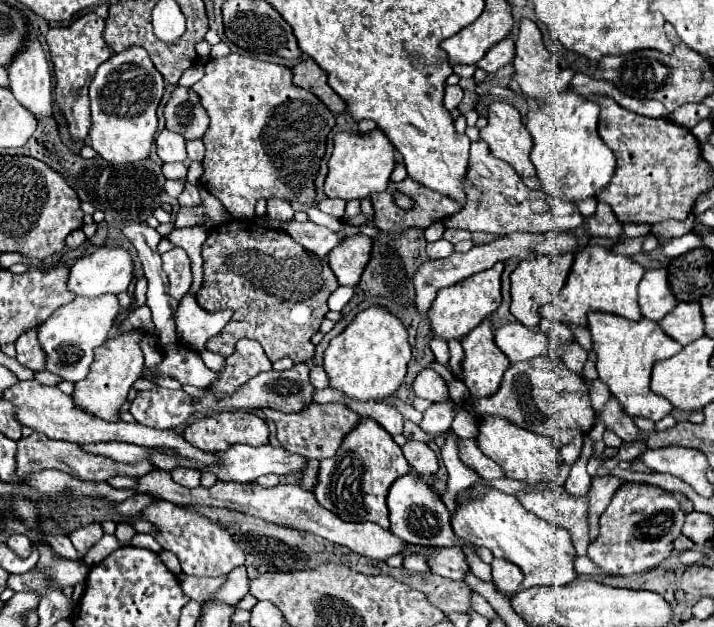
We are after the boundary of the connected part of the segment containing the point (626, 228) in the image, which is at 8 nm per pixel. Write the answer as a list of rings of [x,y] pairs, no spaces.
[[[627,223],[623,224],[623,235],[626,238],[636,238],[646,235],[651,230],[651,226],[647,224]]]

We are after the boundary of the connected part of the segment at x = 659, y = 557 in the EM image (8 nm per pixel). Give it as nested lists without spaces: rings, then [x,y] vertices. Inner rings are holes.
[[[623,483],[609,507],[599,517],[599,537],[589,543],[587,557],[605,573],[635,575],[661,565],[673,553],[673,541],[681,535],[685,513],[669,493],[657,487]]]

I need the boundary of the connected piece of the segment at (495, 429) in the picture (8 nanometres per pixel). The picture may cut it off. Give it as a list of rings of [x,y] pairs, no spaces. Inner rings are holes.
[[[493,415],[493,419],[477,419],[477,423],[479,423],[479,435],[477,435],[479,449],[489,459],[499,463],[509,479],[519,479],[527,481],[529,485],[535,485],[539,481],[553,481],[557,477],[559,447],[553,445],[549,437],[525,431],[523,427],[517,427],[515,423],[509,423],[499,415]]]

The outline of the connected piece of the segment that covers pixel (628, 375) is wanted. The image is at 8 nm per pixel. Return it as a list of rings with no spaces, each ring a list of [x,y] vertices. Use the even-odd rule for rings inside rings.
[[[591,311],[587,315],[587,325],[593,339],[593,349],[597,353],[597,373],[603,383],[609,385],[611,395],[623,405],[625,413],[629,417],[643,415],[653,421],[663,419],[669,415],[673,405],[667,399],[661,399],[661,395],[653,393],[649,387],[651,367],[659,359],[673,357],[683,347],[675,341],[665,337],[665,331],[661,331],[661,325],[657,321],[629,321],[621,319],[619,315],[609,315],[603,311]]]

